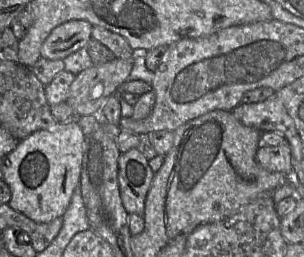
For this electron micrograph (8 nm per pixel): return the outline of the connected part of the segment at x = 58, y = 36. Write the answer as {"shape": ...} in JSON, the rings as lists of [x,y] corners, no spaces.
{"shape":[[[69,20],[55,27],[41,47],[41,57],[63,60],[85,47],[91,39],[93,25],[86,20]]]}

